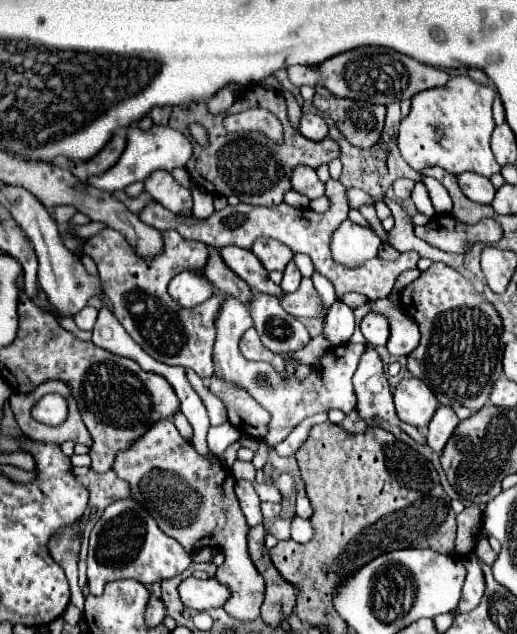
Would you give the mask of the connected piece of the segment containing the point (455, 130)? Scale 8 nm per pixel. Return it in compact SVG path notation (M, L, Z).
M453 76L447 86L423 90L413 96L411 114L401 120L399 128L399 150L405 162L421 172L429 166L441 166L451 174L475 172L491 178L501 170L495 162L489 138L495 128L491 106L495 100L495 90L473 82L469 76Z

